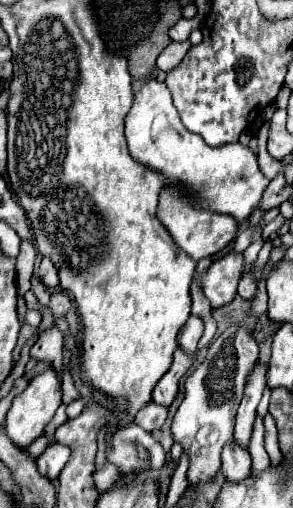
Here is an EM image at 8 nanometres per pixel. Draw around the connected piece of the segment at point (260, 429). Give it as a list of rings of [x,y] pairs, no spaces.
[[[260,415],[256,417],[250,455],[252,455],[252,473],[260,475],[270,465],[270,457],[268,457],[268,453],[264,449],[264,425],[262,425],[262,417]]]

